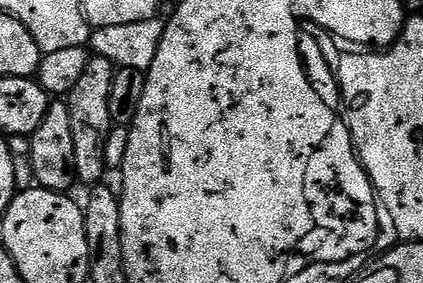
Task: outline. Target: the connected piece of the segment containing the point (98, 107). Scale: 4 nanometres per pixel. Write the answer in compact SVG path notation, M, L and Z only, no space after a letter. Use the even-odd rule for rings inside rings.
M90 57L89 63L83 68L83 76L75 83L75 88L67 96L69 104L69 115L71 116L71 140L75 140L75 156L73 157L73 169L78 183L89 182L88 184L97 184L102 181L101 178L107 174L105 165L105 141L110 130L113 129L111 112L107 108L107 96L111 96L111 80L115 66L105 58Z

